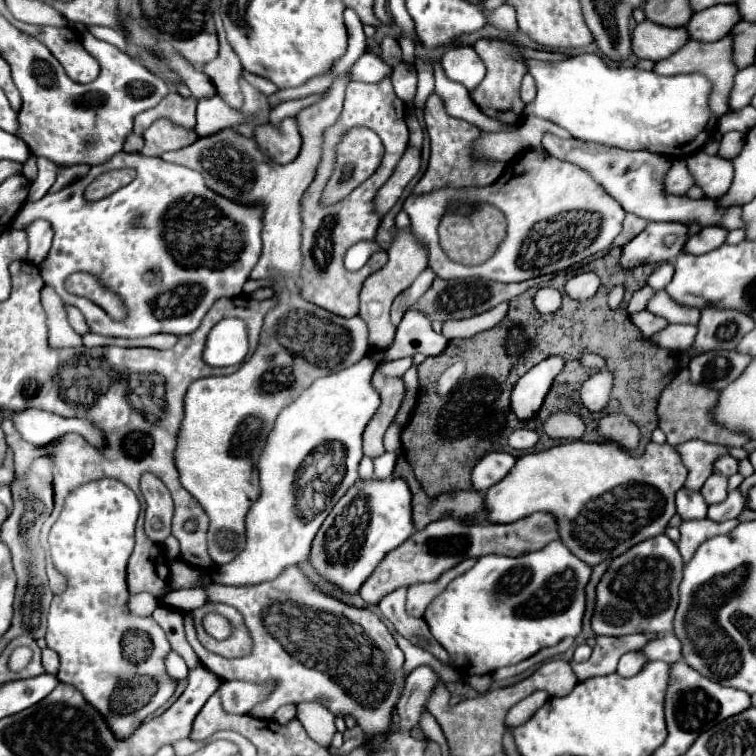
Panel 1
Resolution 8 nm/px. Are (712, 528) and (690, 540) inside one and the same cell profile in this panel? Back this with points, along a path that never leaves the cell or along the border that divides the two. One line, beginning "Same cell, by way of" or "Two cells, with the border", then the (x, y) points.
Same cell, by way of (700, 531)

